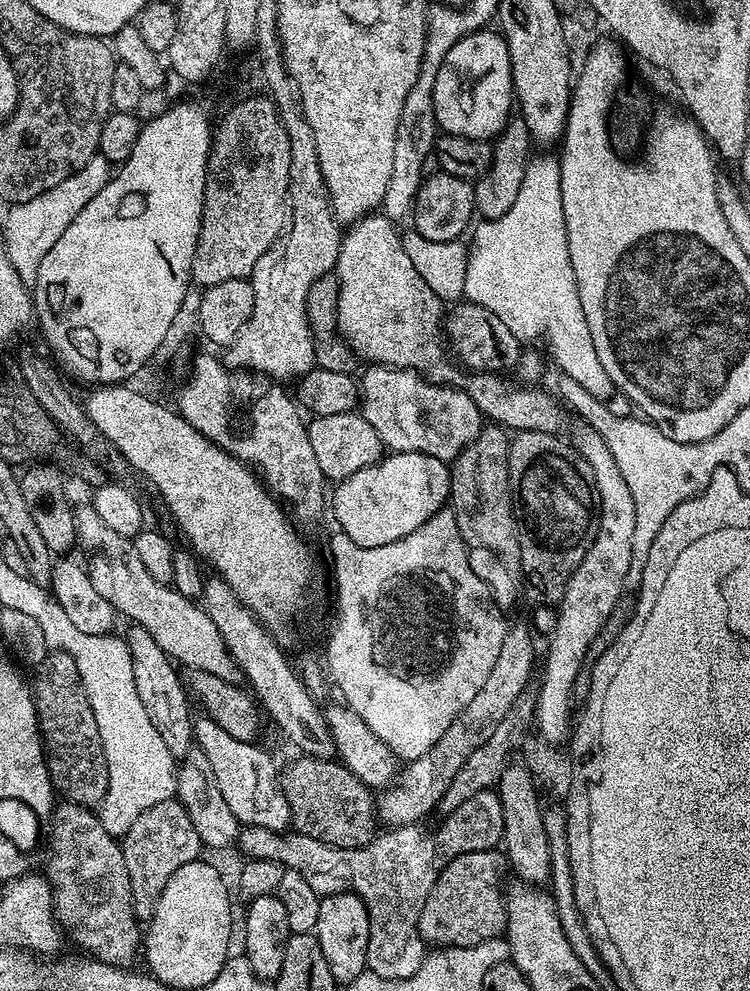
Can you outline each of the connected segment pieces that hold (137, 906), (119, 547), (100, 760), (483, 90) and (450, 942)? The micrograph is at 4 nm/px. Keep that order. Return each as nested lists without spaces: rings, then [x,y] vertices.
[[[175,798],[158,802],[158,806],[150,806],[146,814],[138,814],[134,826],[130,826],[128,833],[122,837],[122,847],[126,874],[130,874],[132,909],[140,922],[151,920],[158,906],[158,898],[162,898],[162,890],[166,890],[166,882],[170,882],[170,874],[174,874],[178,866],[186,866],[186,862],[194,862],[202,856],[198,830],[194,830],[190,814],[186,814],[180,801]]]
[[[91,506],[77,507],[74,513],[79,547],[89,548],[92,552],[100,551],[116,567],[112,584],[103,585],[102,591],[116,607],[117,613],[121,617],[129,616],[132,624],[142,626],[142,630],[146,630],[146,634],[150,634],[150,638],[162,646],[168,657],[181,665],[184,663],[185,669],[200,668],[204,672],[218,674],[218,678],[223,680],[239,681],[242,673],[228,652],[228,646],[218,632],[218,626],[214,624],[214,618],[210,618],[210,614],[197,601],[195,604],[190,597],[183,596],[176,586],[157,582],[147,572],[142,558],[138,558],[135,543],[127,536],[114,534],[114,530],[110,530],[110,526],[98,518]]]
[[[52,650],[46,658],[42,658],[40,664],[35,665],[33,672],[36,673],[30,676],[32,701],[36,711],[36,721],[40,727],[44,758],[48,761],[52,787],[67,803],[81,804],[83,808],[95,809],[102,802],[108,789],[108,767],[102,738],[98,734],[98,722],[94,722],[94,710],[90,710],[90,698],[86,698],[86,690],[80,681],[78,666],[74,666],[74,658],[70,658],[70,654]]]
[[[481,30],[454,42],[434,78],[434,114],[439,131],[491,141],[507,126],[513,112],[510,50],[503,35]]]
[[[489,850],[462,854],[454,858],[438,874],[426,906],[420,915],[420,936],[425,942],[440,948],[478,946],[478,942],[501,939],[508,931],[508,901],[506,888],[500,885],[500,863],[505,863],[503,851]]]

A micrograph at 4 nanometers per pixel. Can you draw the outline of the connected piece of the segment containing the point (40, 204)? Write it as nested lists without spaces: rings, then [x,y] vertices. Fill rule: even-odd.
[[[101,155],[90,158],[82,170],[78,170],[66,182],[54,186],[54,190],[46,190],[46,194],[38,194],[38,198],[30,198],[30,202],[11,205],[4,216],[4,236],[2,243],[6,246],[8,257],[12,260],[14,270],[18,270],[18,278],[29,286],[35,285],[38,278],[38,266],[42,266],[42,258],[54,247],[54,242],[62,238],[66,226],[78,218],[78,210],[106,186],[106,182],[114,175],[113,165]]]

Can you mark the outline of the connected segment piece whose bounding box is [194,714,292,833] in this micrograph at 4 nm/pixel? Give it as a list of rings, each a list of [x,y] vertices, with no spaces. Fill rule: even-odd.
[[[200,714],[194,720],[194,744],[202,754],[206,754],[206,762],[210,762],[214,769],[214,778],[218,781],[218,790],[222,790],[222,798],[226,798],[226,806],[234,813],[234,818],[242,826],[262,826],[266,830],[287,833],[292,823],[290,806],[286,802],[286,794],[280,788],[280,778],[278,775],[278,764],[272,761],[272,756],[268,752],[263,752],[256,742],[238,742],[238,738],[233,738],[231,734],[226,734],[218,722],[214,722],[210,717]]]

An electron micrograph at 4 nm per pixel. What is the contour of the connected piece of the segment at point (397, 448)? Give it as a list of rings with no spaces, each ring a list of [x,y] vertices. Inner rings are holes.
[[[385,364],[365,367],[364,377],[359,377],[361,416],[378,430],[385,449],[392,452],[417,452],[430,454],[445,462],[456,457],[474,438],[478,438],[482,417],[478,406],[467,392],[456,386],[432,384],[408,368],[388,368]]]

